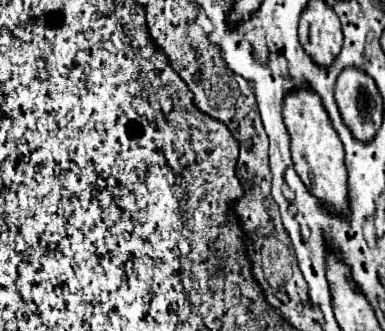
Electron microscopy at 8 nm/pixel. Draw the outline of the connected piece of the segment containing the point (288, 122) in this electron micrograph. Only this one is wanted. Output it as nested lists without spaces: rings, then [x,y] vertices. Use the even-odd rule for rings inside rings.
[[[297,87],[283,99],[283,121],[291,135],[291,153],[297,175],[331,211],[347,211],[347,169],[343,163],[343,145],[321,105],[321,97],[309,87]]]

